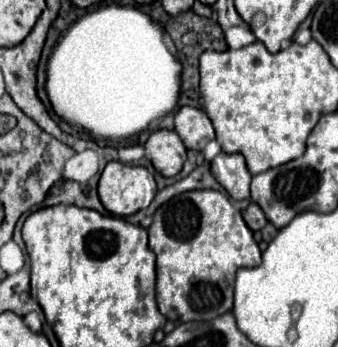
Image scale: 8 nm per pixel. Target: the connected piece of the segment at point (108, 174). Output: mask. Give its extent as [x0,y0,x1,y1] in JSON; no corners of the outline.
[98,161,156,217]

